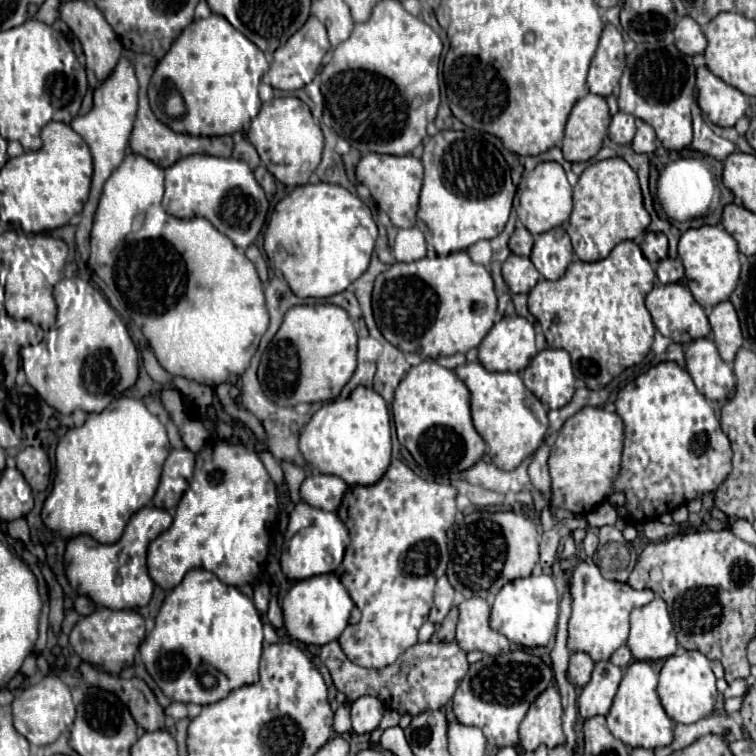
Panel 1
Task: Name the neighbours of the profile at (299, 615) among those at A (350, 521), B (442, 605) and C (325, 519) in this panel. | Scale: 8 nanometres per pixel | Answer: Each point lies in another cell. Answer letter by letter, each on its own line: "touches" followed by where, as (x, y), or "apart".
A: touches (345, 588)
B: apart
C: touches (312, 576)

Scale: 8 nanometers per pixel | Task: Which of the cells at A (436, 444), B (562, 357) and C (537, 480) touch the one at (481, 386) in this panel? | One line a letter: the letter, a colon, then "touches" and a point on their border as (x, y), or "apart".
A: touches (470, 411)
B: touches (532, 392)
C: touches (538, 448)

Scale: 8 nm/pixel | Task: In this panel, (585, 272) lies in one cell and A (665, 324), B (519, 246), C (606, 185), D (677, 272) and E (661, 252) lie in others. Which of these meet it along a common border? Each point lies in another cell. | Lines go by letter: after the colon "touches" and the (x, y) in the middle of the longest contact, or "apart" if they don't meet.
A: touches (647, 307)
B: apart
C: touches (608, 254)
D: touches (655, 274)
E: touches (645, 255)

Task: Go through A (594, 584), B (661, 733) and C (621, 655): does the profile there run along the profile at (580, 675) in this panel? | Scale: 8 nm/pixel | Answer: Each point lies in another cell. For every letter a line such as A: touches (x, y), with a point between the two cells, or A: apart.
A: touches (586, 653)
B: apart
C: apart

